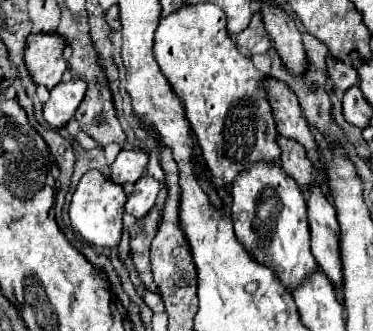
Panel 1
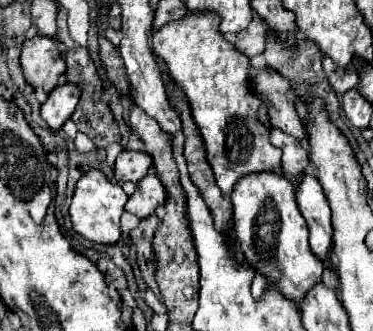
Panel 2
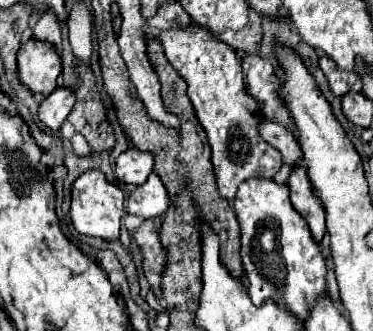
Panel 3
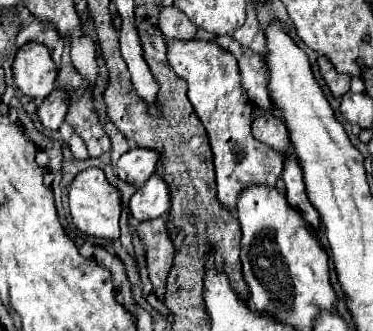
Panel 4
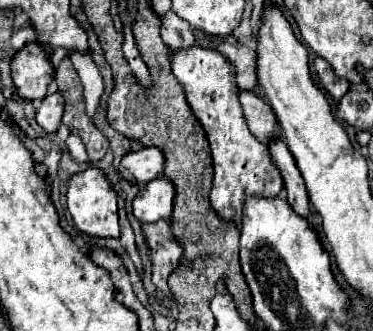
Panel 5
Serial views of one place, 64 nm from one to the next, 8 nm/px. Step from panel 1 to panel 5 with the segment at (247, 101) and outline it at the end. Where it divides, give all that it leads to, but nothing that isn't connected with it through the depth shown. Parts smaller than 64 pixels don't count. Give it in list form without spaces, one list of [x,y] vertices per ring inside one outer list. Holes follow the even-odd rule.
[[[192,46],[188,50],[172,54],[172,72],[178,84],[184,88],[186,100],[200,120],[202,128],[206,130],[206,138],[210,142],[212,166],[214,166],[214,180],[210,190],[212,208],[216,208],[222,220],[230,220],[240,226],[244,200],[246,196],[260,196],[272,198],[278,196],[284,188],[284,180],[278,168],[272,164],[266,144],[258,142],[256,136],[248,130],[242,114],[242,106],[238,102],[238,86],[234,82],[234,70],[228,60],[208,48]]]

